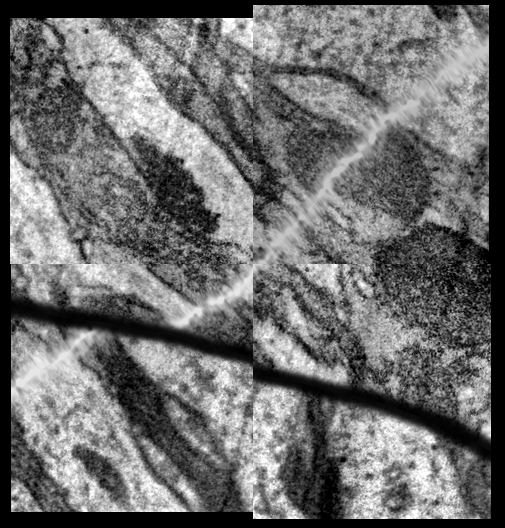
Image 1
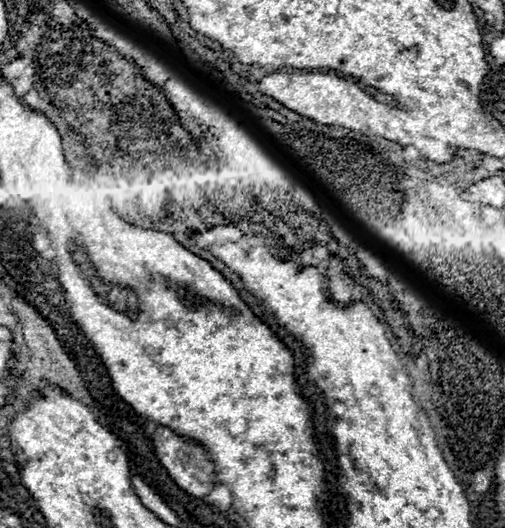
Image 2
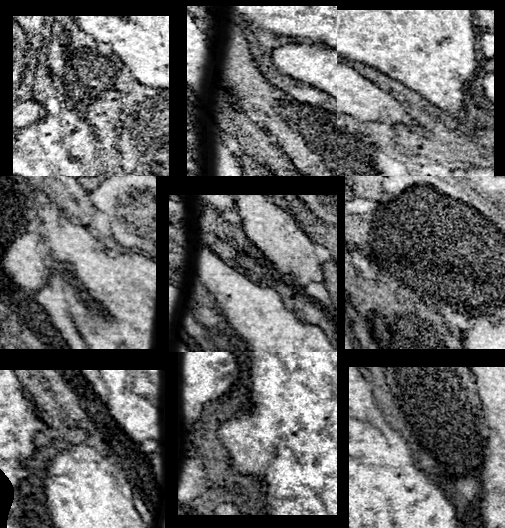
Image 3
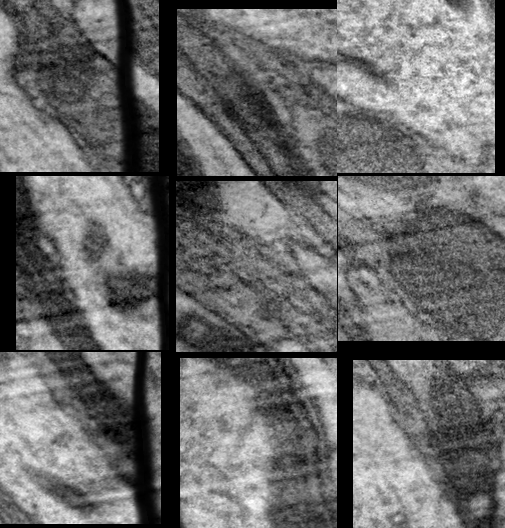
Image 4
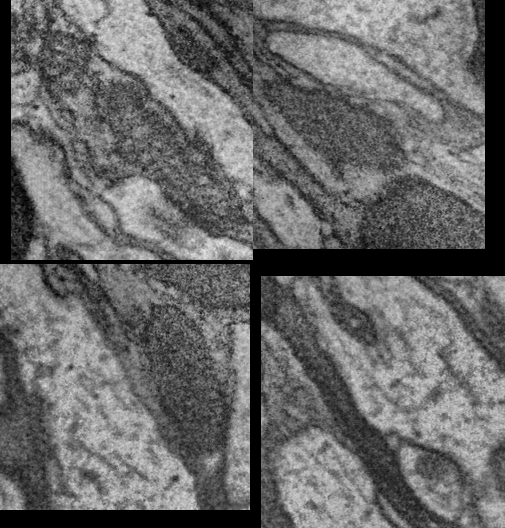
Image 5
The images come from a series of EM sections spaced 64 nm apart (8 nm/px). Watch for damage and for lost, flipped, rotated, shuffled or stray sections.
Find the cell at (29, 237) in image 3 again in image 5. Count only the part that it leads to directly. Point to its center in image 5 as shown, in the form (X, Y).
(37, 253)

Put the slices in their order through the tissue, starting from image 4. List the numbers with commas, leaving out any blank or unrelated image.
4, 1, 2, 5, 3

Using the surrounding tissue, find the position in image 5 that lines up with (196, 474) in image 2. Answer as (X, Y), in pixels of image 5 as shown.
(440, 493)

